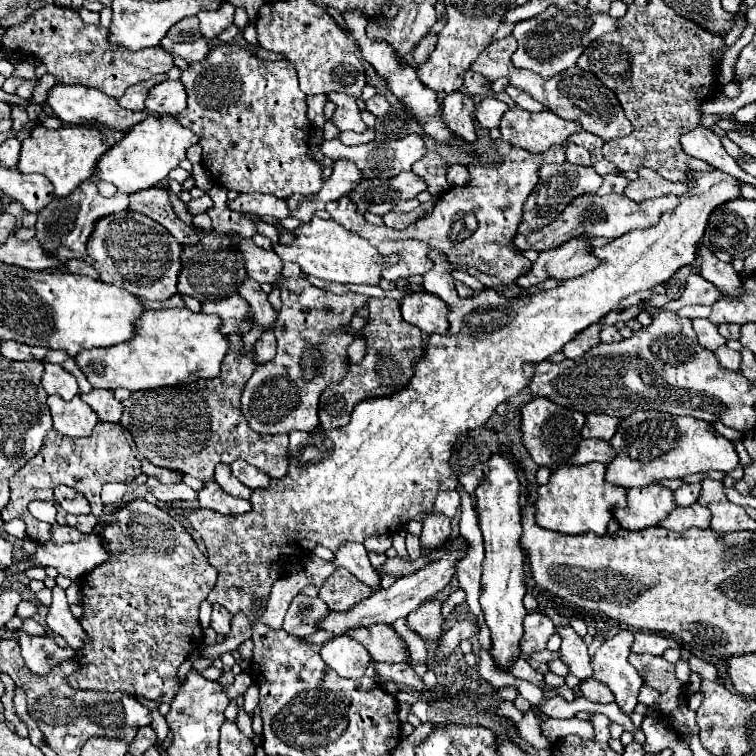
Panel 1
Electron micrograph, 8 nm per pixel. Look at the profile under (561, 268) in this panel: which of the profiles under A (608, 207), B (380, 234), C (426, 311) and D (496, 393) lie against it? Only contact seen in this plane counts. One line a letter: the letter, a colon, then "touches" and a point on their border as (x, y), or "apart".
A: touches (564, 243)
B: touches (525, 274)
C: apart
D: touches (590, 269)

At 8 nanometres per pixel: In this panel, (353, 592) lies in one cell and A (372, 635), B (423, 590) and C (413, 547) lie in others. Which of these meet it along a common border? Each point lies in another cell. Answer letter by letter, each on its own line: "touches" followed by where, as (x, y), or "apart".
A: apart
B: touches (352, 605)
C: apart

